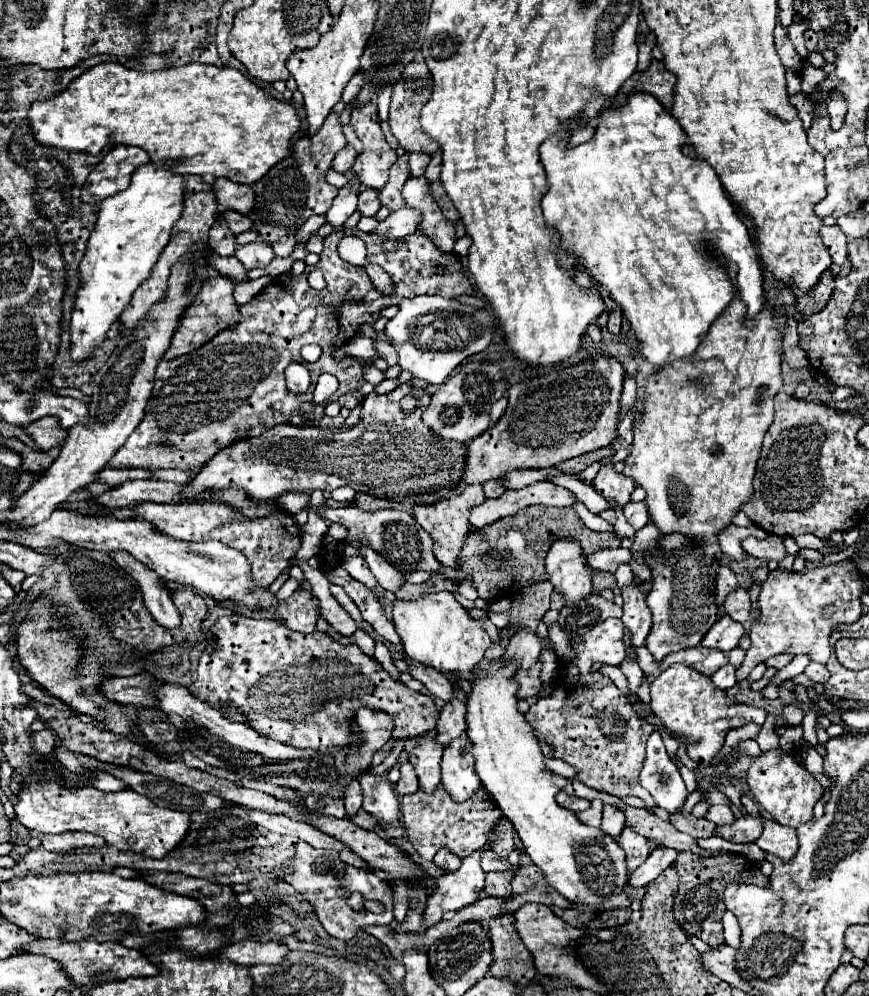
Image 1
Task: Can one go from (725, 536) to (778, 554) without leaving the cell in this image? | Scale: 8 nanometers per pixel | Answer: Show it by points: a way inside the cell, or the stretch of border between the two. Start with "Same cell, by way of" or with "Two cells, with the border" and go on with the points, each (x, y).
Two cells, with the border (751, 560), (750, 555), (748, 555), (745, 552), (745, 550), (743, 550), (741, 542), (745, 538), (748, 538), (749, 536), (764, 538), (766, 535)

